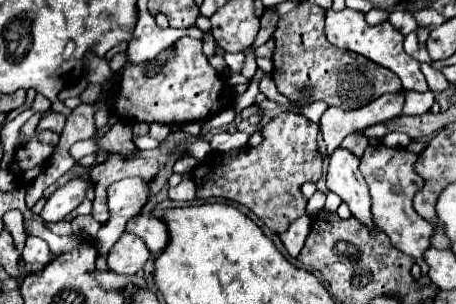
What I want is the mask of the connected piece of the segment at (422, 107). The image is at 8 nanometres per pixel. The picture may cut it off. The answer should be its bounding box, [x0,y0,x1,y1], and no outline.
[402,89,434,115]

